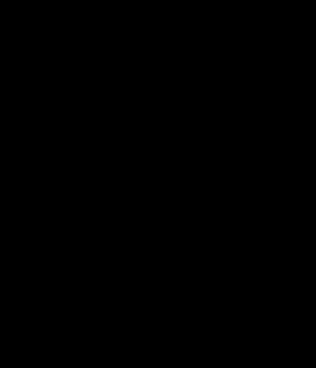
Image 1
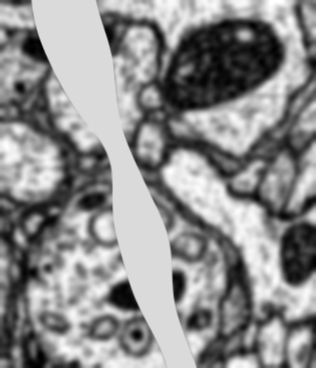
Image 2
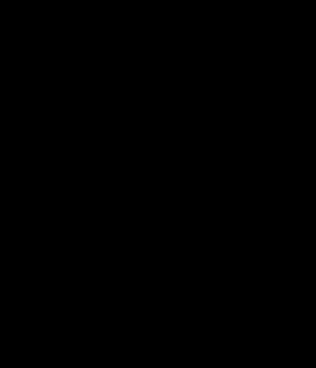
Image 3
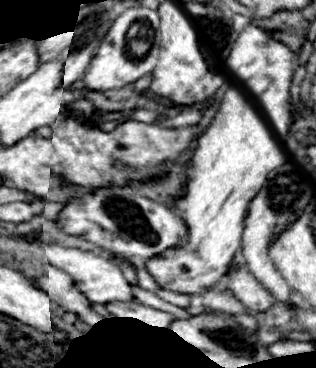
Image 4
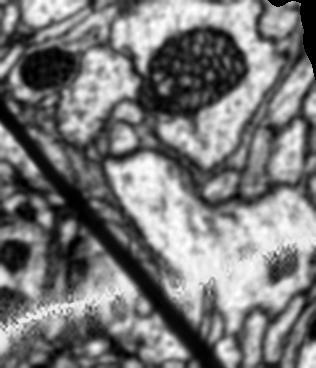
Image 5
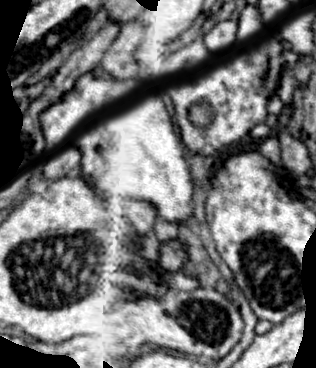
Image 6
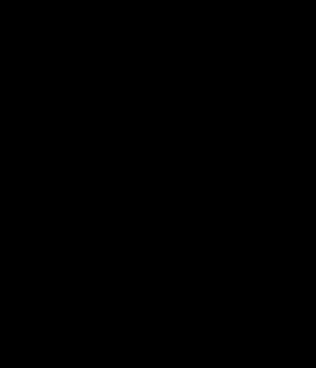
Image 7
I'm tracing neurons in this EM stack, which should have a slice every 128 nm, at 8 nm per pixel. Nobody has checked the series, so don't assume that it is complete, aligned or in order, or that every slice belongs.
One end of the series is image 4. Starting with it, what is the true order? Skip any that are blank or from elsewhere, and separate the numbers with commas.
4, 6, 5, 2

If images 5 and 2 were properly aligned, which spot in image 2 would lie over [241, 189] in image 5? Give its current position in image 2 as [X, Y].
[283, 165]

